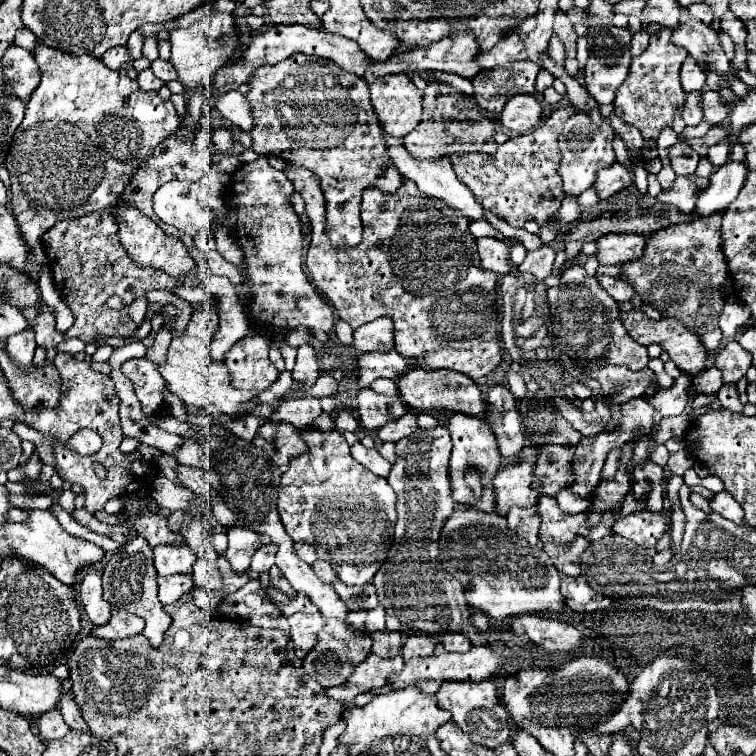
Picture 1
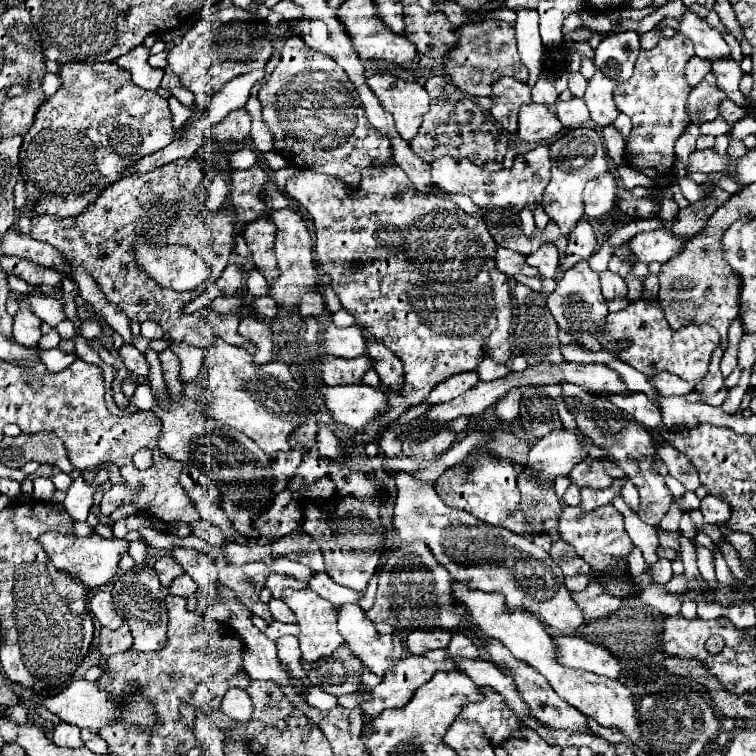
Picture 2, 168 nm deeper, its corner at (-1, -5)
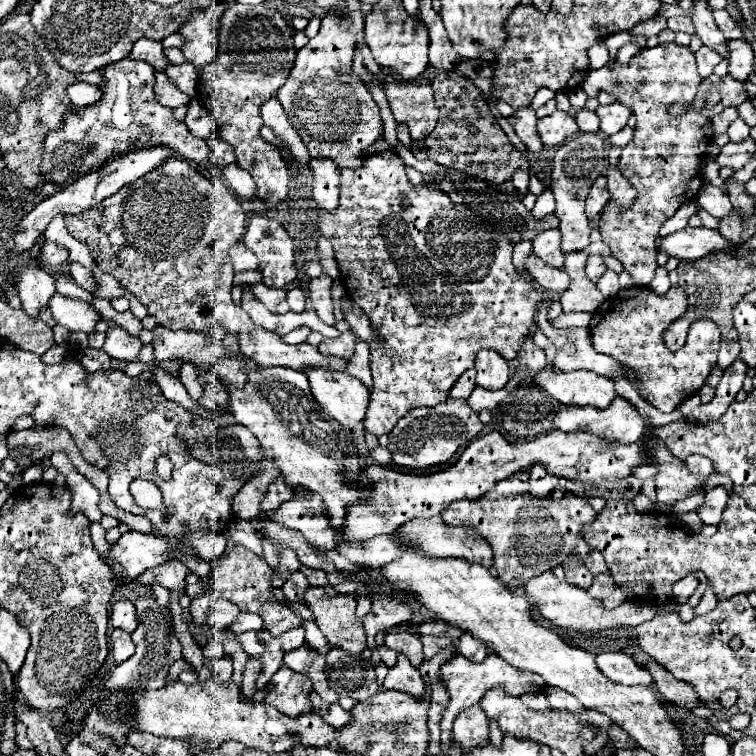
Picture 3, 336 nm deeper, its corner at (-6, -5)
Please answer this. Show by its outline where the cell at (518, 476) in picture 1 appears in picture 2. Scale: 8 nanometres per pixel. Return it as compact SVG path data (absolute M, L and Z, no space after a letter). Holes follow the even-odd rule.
M567 429L553 431L531 447L523 471L529 473L529 479L535 485L553 485L559 475L569 475L573 465L585 457L599 459L605 457L605 451L595 447L581 433L573 435Z

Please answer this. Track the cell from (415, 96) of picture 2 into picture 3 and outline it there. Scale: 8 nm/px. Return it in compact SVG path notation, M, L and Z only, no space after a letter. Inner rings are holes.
M386 85L386 97L394 119L408 125L412 141L420 141L434 131L438 107L428 85Z

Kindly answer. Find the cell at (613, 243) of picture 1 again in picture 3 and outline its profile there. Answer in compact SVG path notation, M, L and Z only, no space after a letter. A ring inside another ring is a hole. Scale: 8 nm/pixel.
M686 227L682 231L676 231L660 241L660 251L668 253L670 257L680 257L686 261L696 261L700 257L706 257L714 251L724 253L736 253L736 245L728 239L720 237L718 231L706 229L706 227Z

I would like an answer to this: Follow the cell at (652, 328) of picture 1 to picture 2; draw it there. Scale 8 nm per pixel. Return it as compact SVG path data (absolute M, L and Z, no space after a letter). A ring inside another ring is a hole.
M643 299L627 305L619 313L609 313L605 321L605 331L607 331L605 337L599 335L597 339L611 351L615 351L615 343L619 339L629 341L629 347L621 351L617 357L633 365L637 371L645 375L655 375L657 371L665 369L689 383L699 383L705 377L711 353L719 345L719 331L713 329L711 325L687 325L675 331L663 317L661 307L657 303L647 303Z

